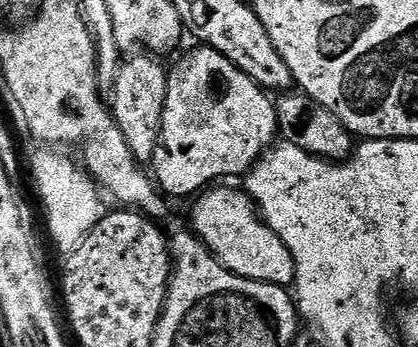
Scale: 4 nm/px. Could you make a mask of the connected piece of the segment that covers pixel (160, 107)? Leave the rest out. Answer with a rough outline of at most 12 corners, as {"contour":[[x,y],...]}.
{"contour":[[156,57],[121,62],[110,110],[130,153],[160,145],[168,71]]}

